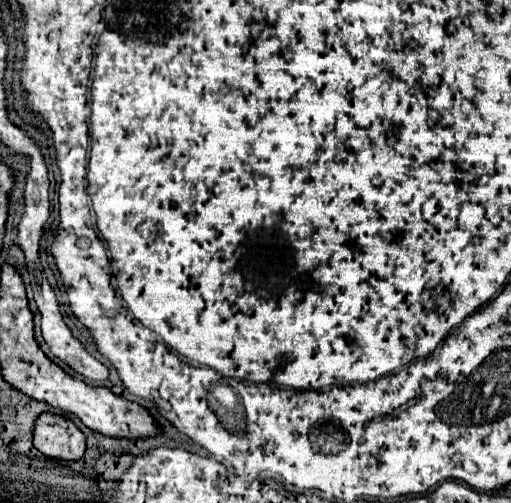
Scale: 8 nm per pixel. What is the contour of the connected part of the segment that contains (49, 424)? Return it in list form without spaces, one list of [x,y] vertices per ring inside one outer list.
[[[42,412],[36,418],[32,442],[42,454],[60,460],[80,460],[86,450],[86,436],[80,428],[54,412]]]

